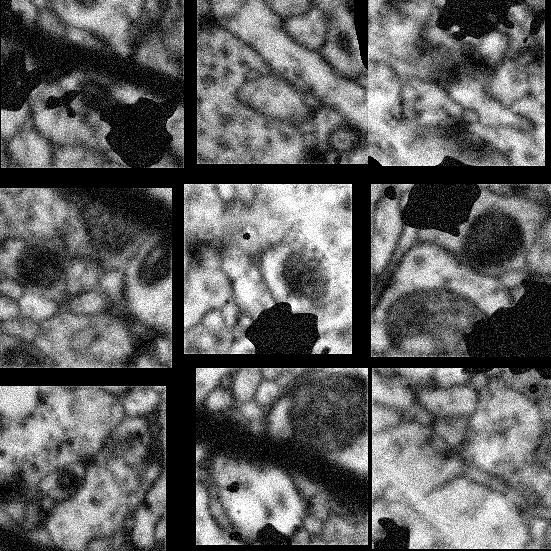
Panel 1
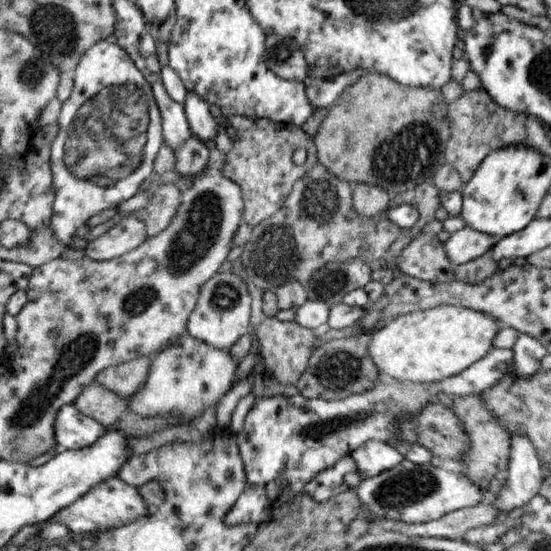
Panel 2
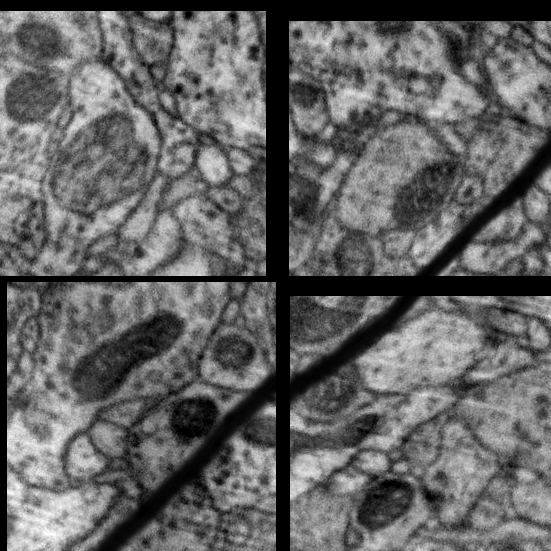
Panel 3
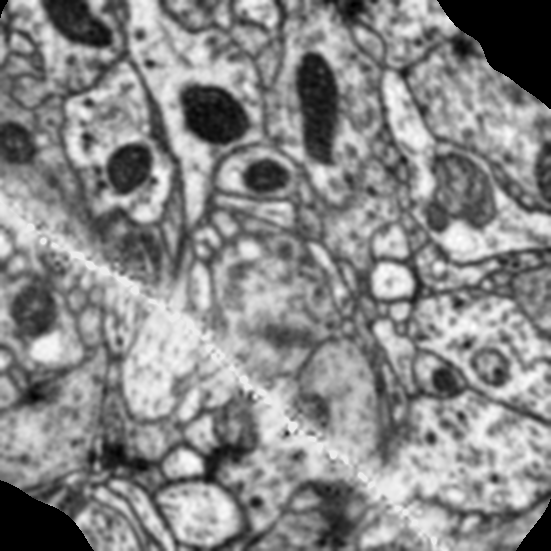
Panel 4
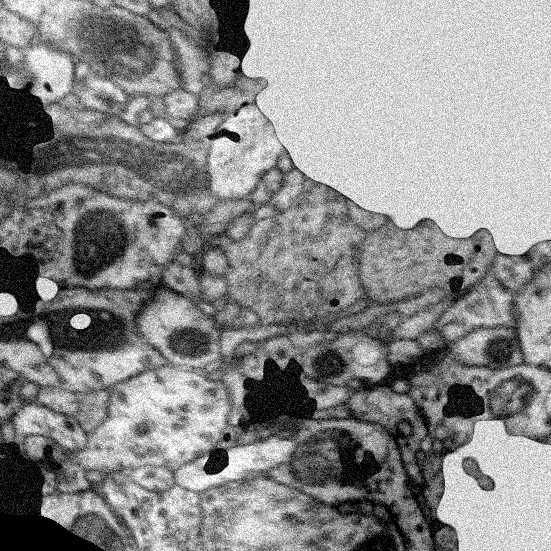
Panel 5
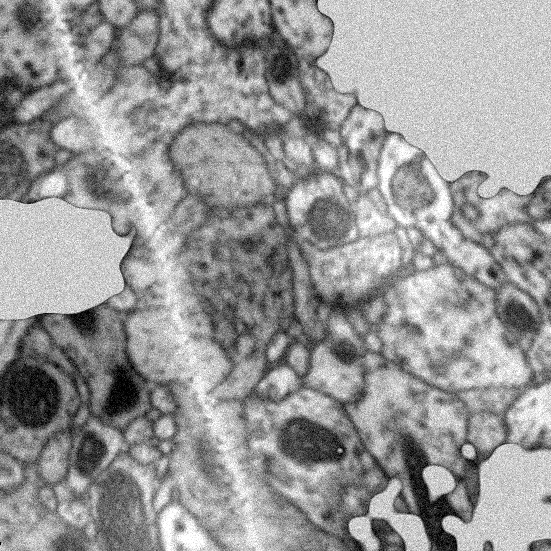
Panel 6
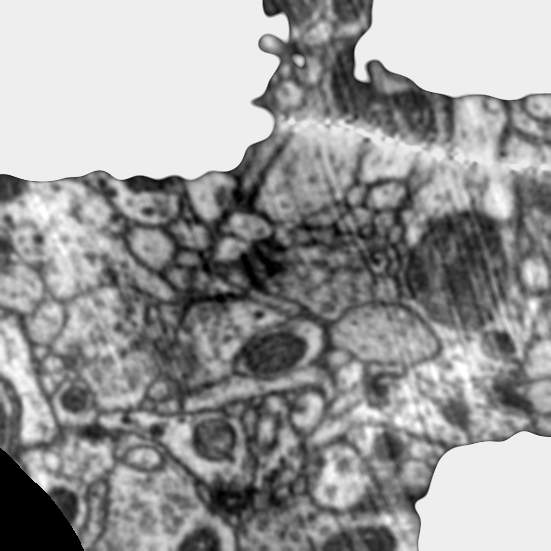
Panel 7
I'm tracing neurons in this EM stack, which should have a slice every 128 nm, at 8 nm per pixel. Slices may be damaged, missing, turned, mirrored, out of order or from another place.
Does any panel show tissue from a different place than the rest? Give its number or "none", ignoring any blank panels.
none

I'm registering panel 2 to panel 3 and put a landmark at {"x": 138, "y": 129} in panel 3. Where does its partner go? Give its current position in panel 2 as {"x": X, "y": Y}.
{"x": 143, "y": 107}

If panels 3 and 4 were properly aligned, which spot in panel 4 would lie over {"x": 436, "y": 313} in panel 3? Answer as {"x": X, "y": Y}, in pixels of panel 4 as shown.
{"x": 167, "y": 416}

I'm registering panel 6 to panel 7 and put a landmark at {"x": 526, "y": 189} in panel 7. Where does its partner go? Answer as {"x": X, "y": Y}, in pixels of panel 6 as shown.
{"x": 21, "y": 185}

